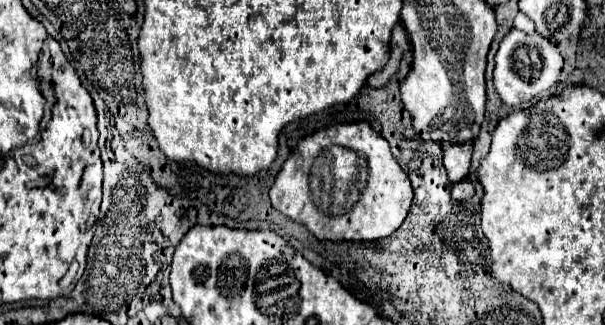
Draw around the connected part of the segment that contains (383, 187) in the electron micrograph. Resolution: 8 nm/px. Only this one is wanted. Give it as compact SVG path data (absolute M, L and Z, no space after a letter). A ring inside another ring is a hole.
M349 122L349 124L337 123L336 126L320 129L307 138L299 140L291 156L285 160L281 172L277 174L269 190L269 198L275 210L303 224L319 240L365 242L365 240L387 238L403 224L413 200L413 190L407 174L401 170L401 166L397 164L397 160L389 150L389 142L379 132L375 132L369 122ZM330 145L341 145L343 148L363 154L369 166L367 186L363 188L361 198L349 212L341 216L325 216L323 212L317 210L317 206L309 198L309 168L315 158ZM299 158L303 160L301 166L297 166Z

